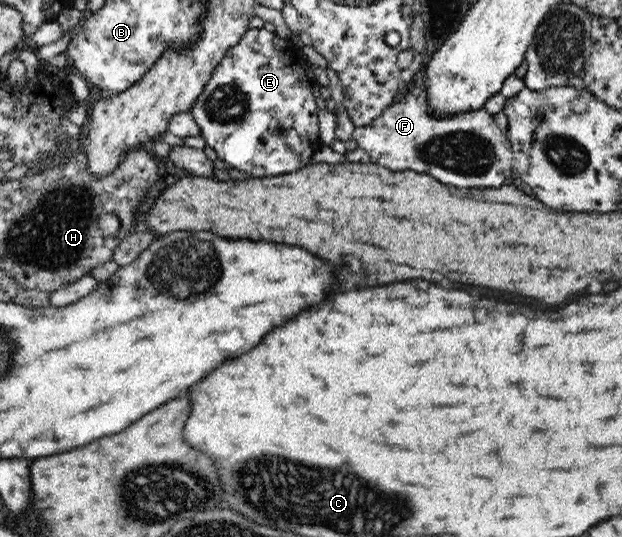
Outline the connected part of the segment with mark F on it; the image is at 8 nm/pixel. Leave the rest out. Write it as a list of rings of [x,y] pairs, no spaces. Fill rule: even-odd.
[[[409,93],[404,101],[391,104],[370,124],[356,127],[353,140],[357,146],[366,150],[374,163],[393,171],[412,170],[434,176],[444,184],[458,188],[498,188],[509,183],[512,170],[512,149],[507,133],[504,134],[494,121],[494,115],[480,108],[468,114],[454,115],[450,119],[431,118],[427,114],[427,103],[424,93],[419,96]]]

